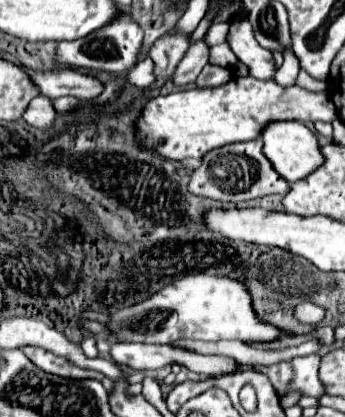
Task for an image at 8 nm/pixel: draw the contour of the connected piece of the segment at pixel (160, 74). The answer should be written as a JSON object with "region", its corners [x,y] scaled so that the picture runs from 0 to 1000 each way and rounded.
{"region":[[[525,74],[484,79],[443,103],[432,122],[438,141],[449,146],[449,180],[455,180],[455,199],[443,209],[467,209],[501,180],[513,151],[530,141],[548,108],[554,108],[554,84]]]}

